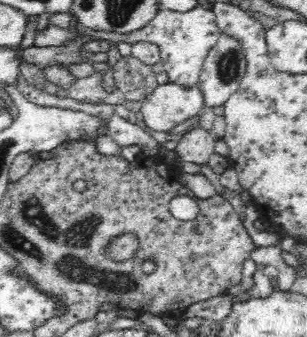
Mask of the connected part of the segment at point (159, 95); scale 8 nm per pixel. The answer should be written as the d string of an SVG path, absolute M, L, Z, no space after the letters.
M169 81L156 87L154 93L142 101L140 111L148 127L166 133L198 115L206 106L200 82L186 86Z

